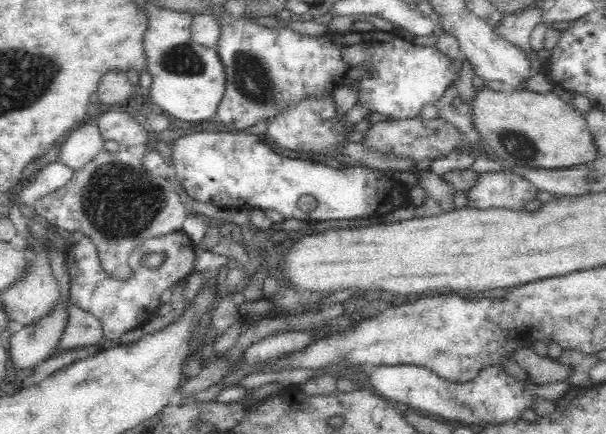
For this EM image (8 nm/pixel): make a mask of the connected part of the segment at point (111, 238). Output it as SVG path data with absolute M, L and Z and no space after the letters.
M121 147L117 152L104 150L94 156L86 166L75 169L72 178L64 186L38 198L31 215L66 232L80 230L84 236L91 238L106 274L120 280L128 280L132 276L129 258L134 248L144 244L148 238L162 238L170 232L183 230L183 222L187 218L183 197L172 179L151 177L141 160L125 147Z

